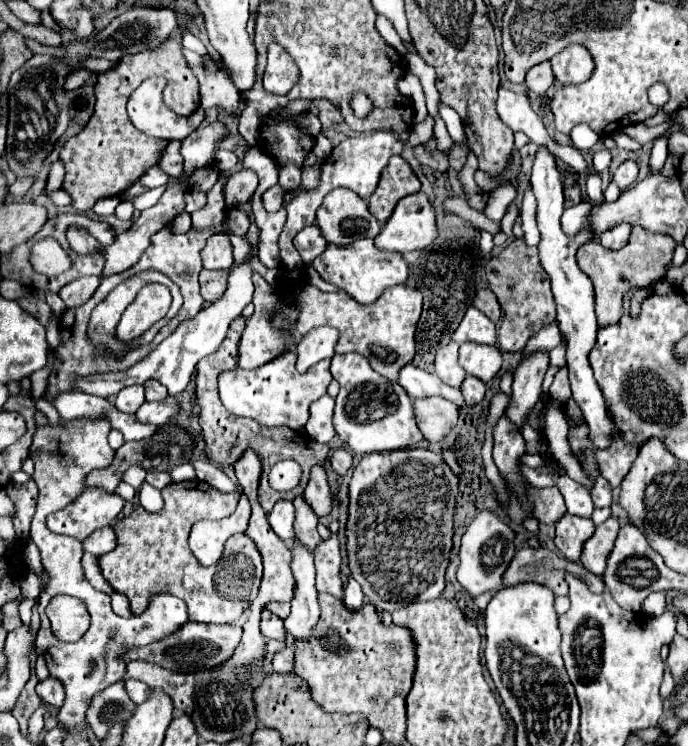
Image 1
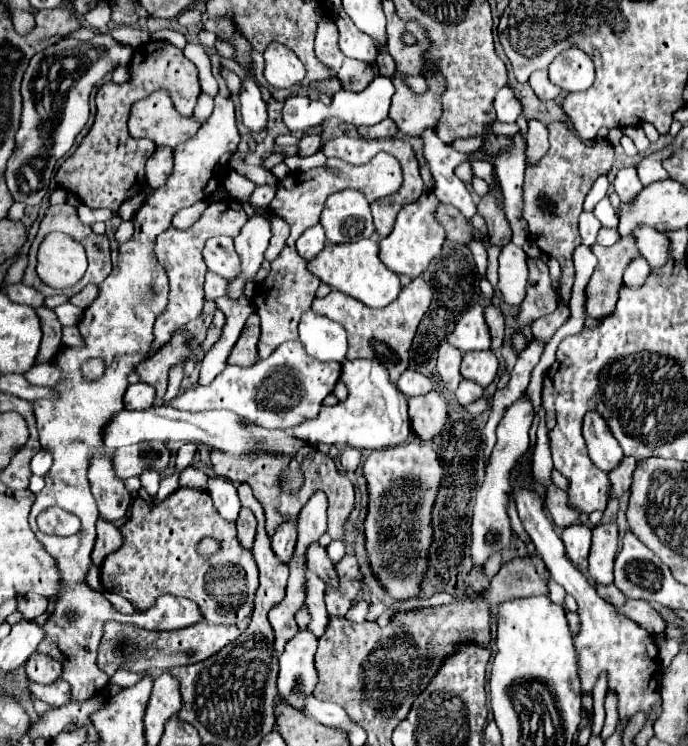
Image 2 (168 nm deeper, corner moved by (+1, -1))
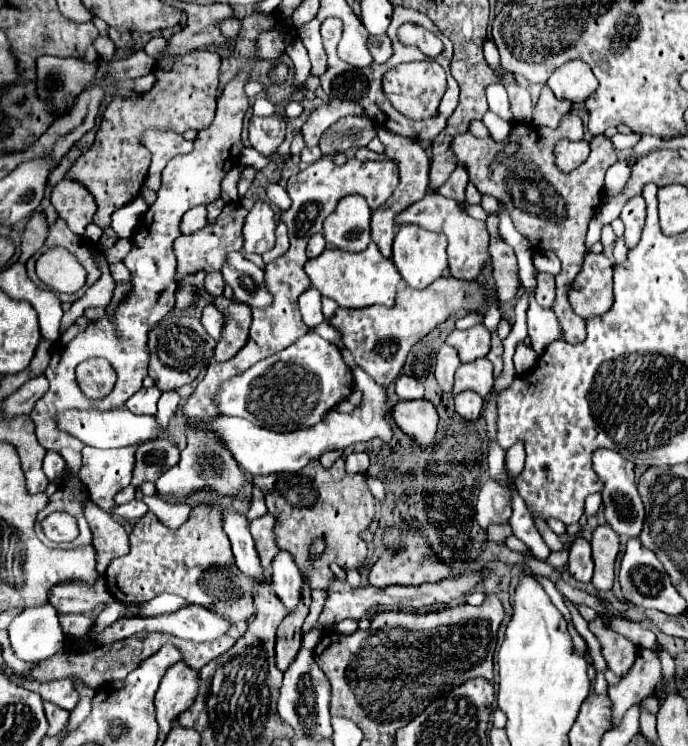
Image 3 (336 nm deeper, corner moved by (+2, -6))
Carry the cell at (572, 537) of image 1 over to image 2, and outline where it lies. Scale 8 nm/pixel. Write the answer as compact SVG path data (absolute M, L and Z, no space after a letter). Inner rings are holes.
M574 523L562 531L566 555L580 571L586 571L586 567L588 567L586 557L588 557L588 549L590 549L590 535L592 535L592 529L584 523Z

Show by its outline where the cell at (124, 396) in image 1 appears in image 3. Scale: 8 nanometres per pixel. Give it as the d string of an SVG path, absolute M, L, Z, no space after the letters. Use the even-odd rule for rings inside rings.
M155 386L151 388L141 388L137 390L127 402L125 406L133 412L133 414L155 414L157 412L157 400L161 396L161 390L157 390Z

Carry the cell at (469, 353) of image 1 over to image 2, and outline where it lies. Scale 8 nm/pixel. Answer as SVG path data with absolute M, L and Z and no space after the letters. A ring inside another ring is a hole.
M466 351L462 357L462 377L476 381L484 389L496 379L498 357L494 351Z

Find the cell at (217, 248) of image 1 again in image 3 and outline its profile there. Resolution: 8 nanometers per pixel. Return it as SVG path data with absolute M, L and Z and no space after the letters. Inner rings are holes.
M229 254L221 268L225 282L233 288L237 300L251 308L265 308L273 302L273 296L265 284L265 272L253 262L245 260L243 254Z

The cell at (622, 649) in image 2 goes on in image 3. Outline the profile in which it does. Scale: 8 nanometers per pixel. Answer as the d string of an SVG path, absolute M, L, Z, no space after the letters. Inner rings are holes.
M601 618L589 622L589 630L597 636L597 640L601 642L601 652L603 658L607 662L607 666L617 674L617 676L625 676L629 672L629 668L633 666L635 658L637 658L637 648L623 636L619 636L613 630L607 630L601 622Z

